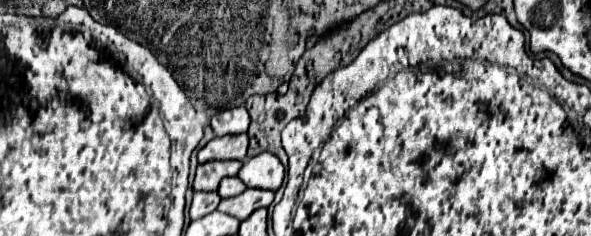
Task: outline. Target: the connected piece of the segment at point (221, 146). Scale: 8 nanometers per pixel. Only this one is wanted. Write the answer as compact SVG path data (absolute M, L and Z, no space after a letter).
M226 134L220 138L212 138L200 152L198 162L208 160L244 160L248 150L246 134Z

